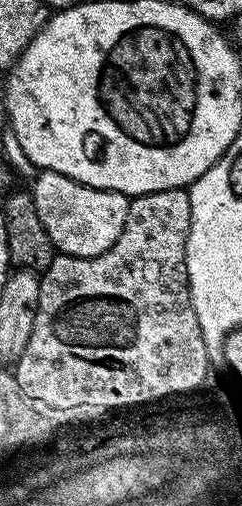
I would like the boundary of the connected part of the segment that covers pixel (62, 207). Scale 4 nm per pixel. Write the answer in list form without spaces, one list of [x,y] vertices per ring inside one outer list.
[[[43,170],[37,176],[39,178],[32,185],[36,213],[58,254],[95,258],[116,244],[130,215],[131,199],[127,195],[111,190],[97,190],[68,176],[53,174],[50,170]]]

